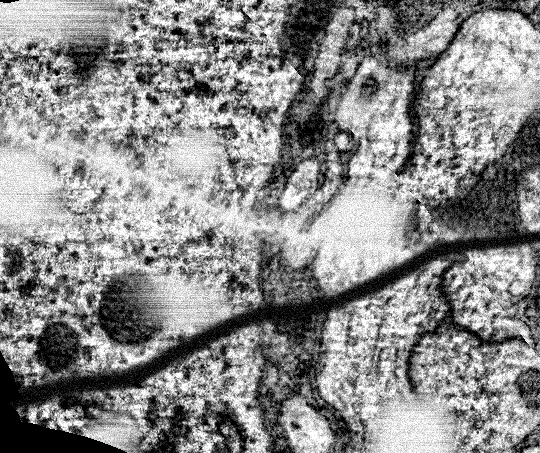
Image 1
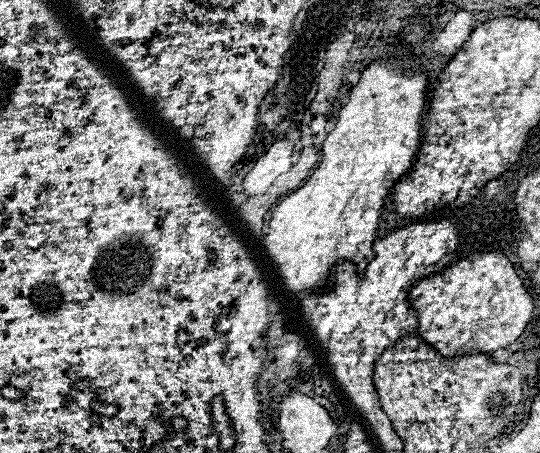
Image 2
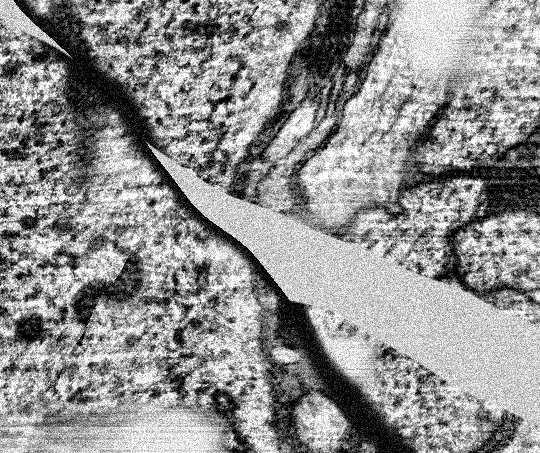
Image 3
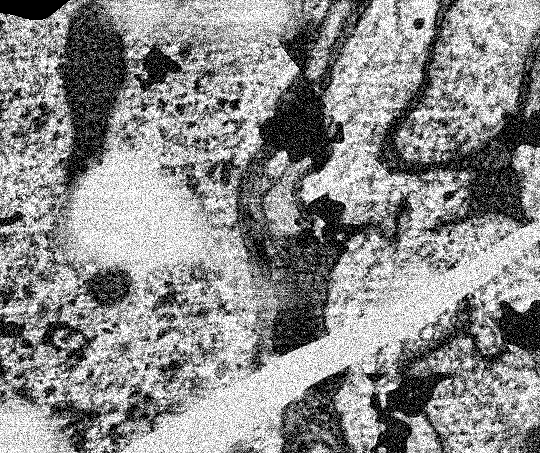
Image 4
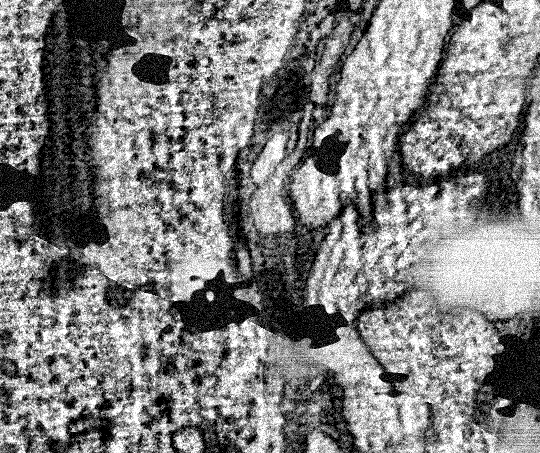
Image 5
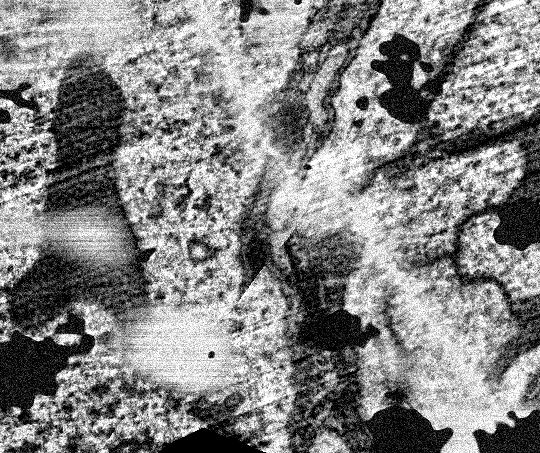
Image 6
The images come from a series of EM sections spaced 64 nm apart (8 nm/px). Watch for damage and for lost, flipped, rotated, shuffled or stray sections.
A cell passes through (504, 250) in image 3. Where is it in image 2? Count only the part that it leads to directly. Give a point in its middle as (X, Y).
(479, 306)

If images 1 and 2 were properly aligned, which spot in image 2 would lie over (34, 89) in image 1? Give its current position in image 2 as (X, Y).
(61, 49)

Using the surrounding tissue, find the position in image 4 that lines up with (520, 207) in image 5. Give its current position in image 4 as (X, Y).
(521, 194)

